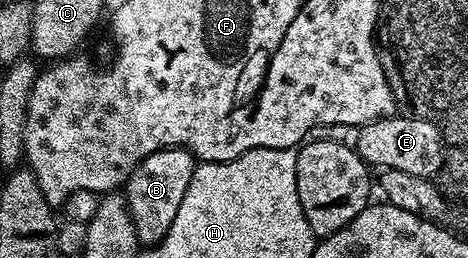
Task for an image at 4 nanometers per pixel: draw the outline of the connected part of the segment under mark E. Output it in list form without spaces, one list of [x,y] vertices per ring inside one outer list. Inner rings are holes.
[[[407,116],[400,118],[380,118],[377,122],[368,122],[359,127],[360,134],[354,141],[354,149],[369,167],[383,168],[384,170],[397,170],[398,172],[410,172],[410,176],[431,179],[432,174],[441,173],[446,162],[446,147],[444,139],[440,136],[440,130],[428,121],[427,118],[419,116]]]

